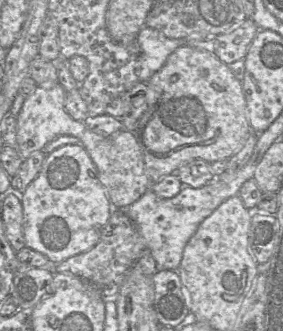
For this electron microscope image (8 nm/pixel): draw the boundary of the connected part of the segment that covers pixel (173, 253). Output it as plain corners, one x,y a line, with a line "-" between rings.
259,142
254,147
248,162
237,173
236,177
228,183
216,178
200,188
183,186
176,196
168,199
159,197
150,188
137,201
125,208
120,208
133,221
143,237
146,248
150,250
155,259
157,270
177,271
183,250
201,222
210,216
226,199
238,195
243,183
254,177
255,169
263,155
263,153
260,153
258,156
258,145

